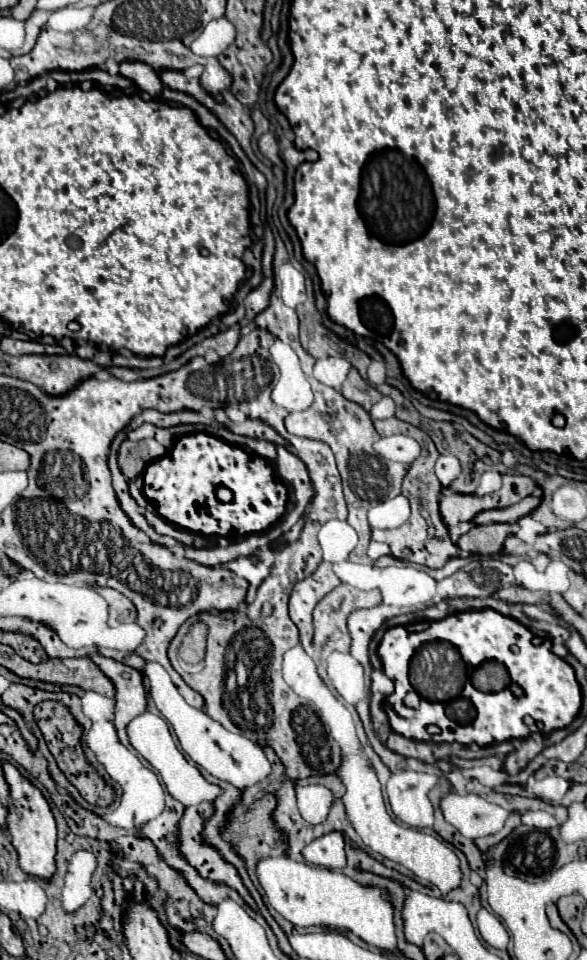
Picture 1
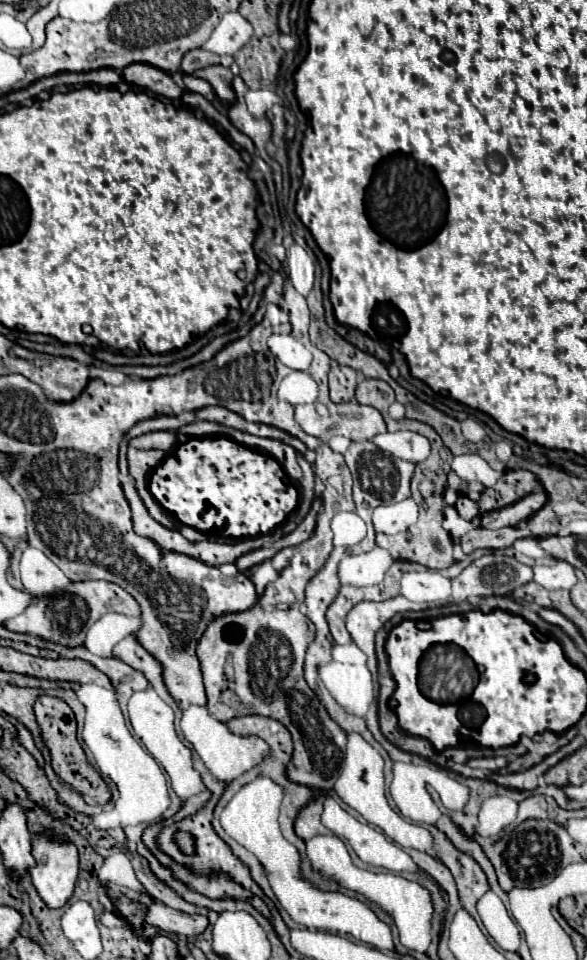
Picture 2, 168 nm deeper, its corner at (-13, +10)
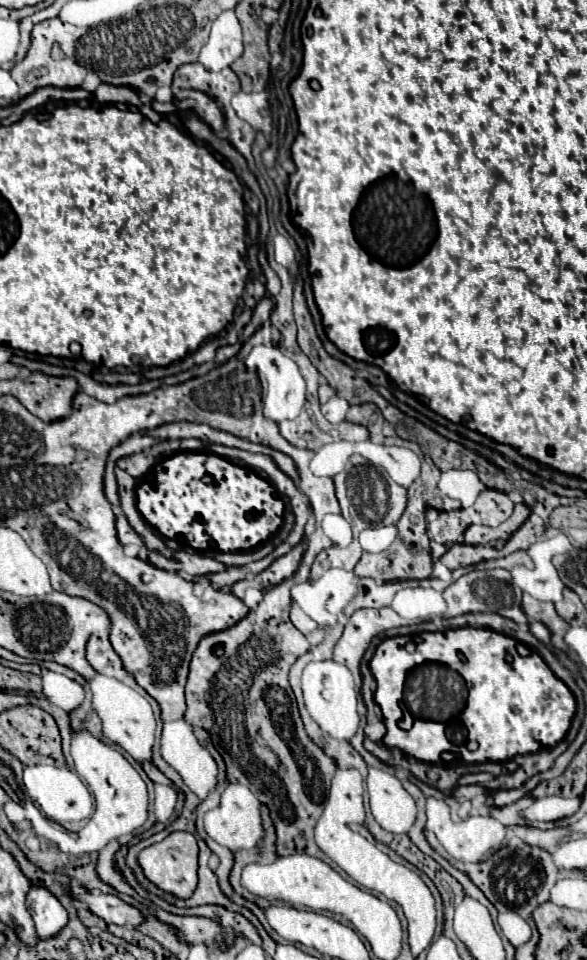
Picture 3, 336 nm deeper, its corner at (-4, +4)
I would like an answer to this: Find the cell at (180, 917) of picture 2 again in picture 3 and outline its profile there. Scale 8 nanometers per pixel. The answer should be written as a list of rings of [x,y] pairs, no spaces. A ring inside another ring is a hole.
[[[96,890],[96,892],[84,892],[80,896],[74,896],[74,900],[84,902],[88,906],[88,910],[94,916],[102,918],[106,924],[134,924],[134,926],[138,926],[144,922],[142,914],[134,906],[122,902],[118,896],[112,896],[112,894],[102,894]]]

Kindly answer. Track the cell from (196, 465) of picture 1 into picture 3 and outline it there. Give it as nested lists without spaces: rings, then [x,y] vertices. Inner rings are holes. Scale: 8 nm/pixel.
[[[180,452],[166,458],[162,464],[156,464],[144,478],[136,490],[138,508],[142,508],[142,518],[162,532],[168,540],[180,540],[198,552],[220,550],[220,552],[242,552],[246,548],[254,548],[262,540],[266,540],[272,532],[282,526],[284,504],[278,498],[278,492],[270,482],[262,480],[250,468],[236,466],[216,454],[204,452]]]

